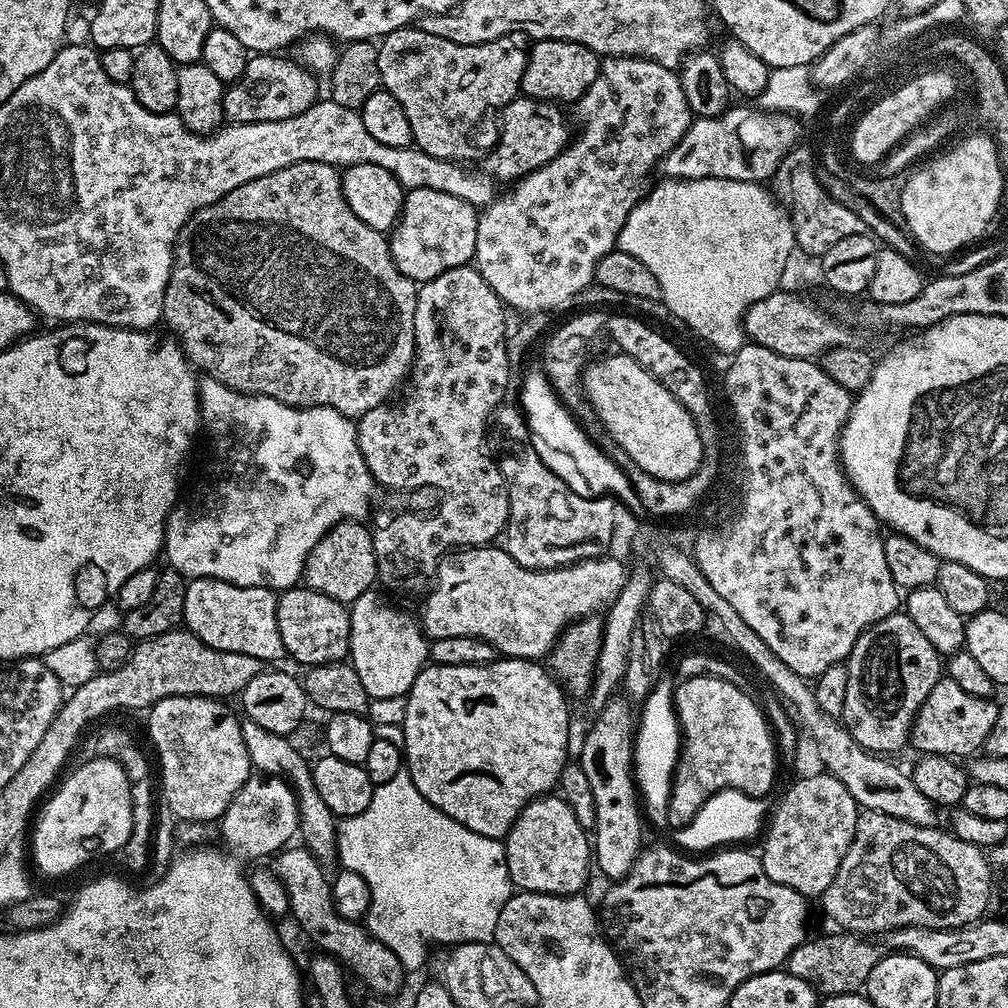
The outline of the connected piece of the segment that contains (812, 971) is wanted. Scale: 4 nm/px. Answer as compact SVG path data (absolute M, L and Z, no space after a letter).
M832 930L829 936L816 936L806 939L793 950L786 961L786 971L794 978L802 978L821 997L851 996L859 993L867 985L870 970L878 966L886 952L875 939L864 934L853 934L843 930Z

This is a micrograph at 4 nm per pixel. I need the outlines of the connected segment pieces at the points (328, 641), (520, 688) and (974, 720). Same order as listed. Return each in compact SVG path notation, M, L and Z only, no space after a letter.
M297 586L279 593L278 630L282 634L284 651L303 666L332 664L348 656L350 646L349 609L326 594L318 594L313 588Z
M496 658L491 664L475 664L474 666L442 666L429 663L418 674L414 686L408 691L405 720L402 725L402 755L406 761L406 770L418 786L418 794L426 798L442 814L462 822L470 830L478 834L486 834L486 838L495 840L507 837L512 823L520 816L520 811L532 800L547 796L559 785L560 775L568 756L568 700L563 687L550 675L549 669L543 663L534 660L513 660L511 658Z
M941 678L934 686L934 690L930 690L930 694L926 694L926 702L922 702L922 706L914 718L910 737L911 747L916 747L917 753L926 756L975 757L983 749L990 730L994 730L994 718L998 718L1000 709L1000 704L994 701L995 699L992 698L978 698L974 694L966 694L966 690L962 690L962 686L958 686L958 682Z

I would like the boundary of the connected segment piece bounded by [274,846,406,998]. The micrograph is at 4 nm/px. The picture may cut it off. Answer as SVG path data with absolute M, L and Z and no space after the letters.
M288 846L276 853L274 871L288 895L291 919L296 919L297 926L320 947L317 949L321 953L335 957L349 973L354 972L372 994L392 998L404 984L406 969L398 962L398 954L394 954L390 946L378 942L363 923L337 915L332 902L332 885L329 877L324 877L324 868L325 865L303 846Z

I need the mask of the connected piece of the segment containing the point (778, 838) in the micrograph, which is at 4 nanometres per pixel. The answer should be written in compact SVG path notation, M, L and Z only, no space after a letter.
M817 771L817 776L804 776L771 813L772 825L767 825L768 837L764 840L762 863L766 874L790 890L798 890L805 898L823 897L826 886L834 882L846 850L856 833L856 823L861 809L850 798L850 790L827 772Z

